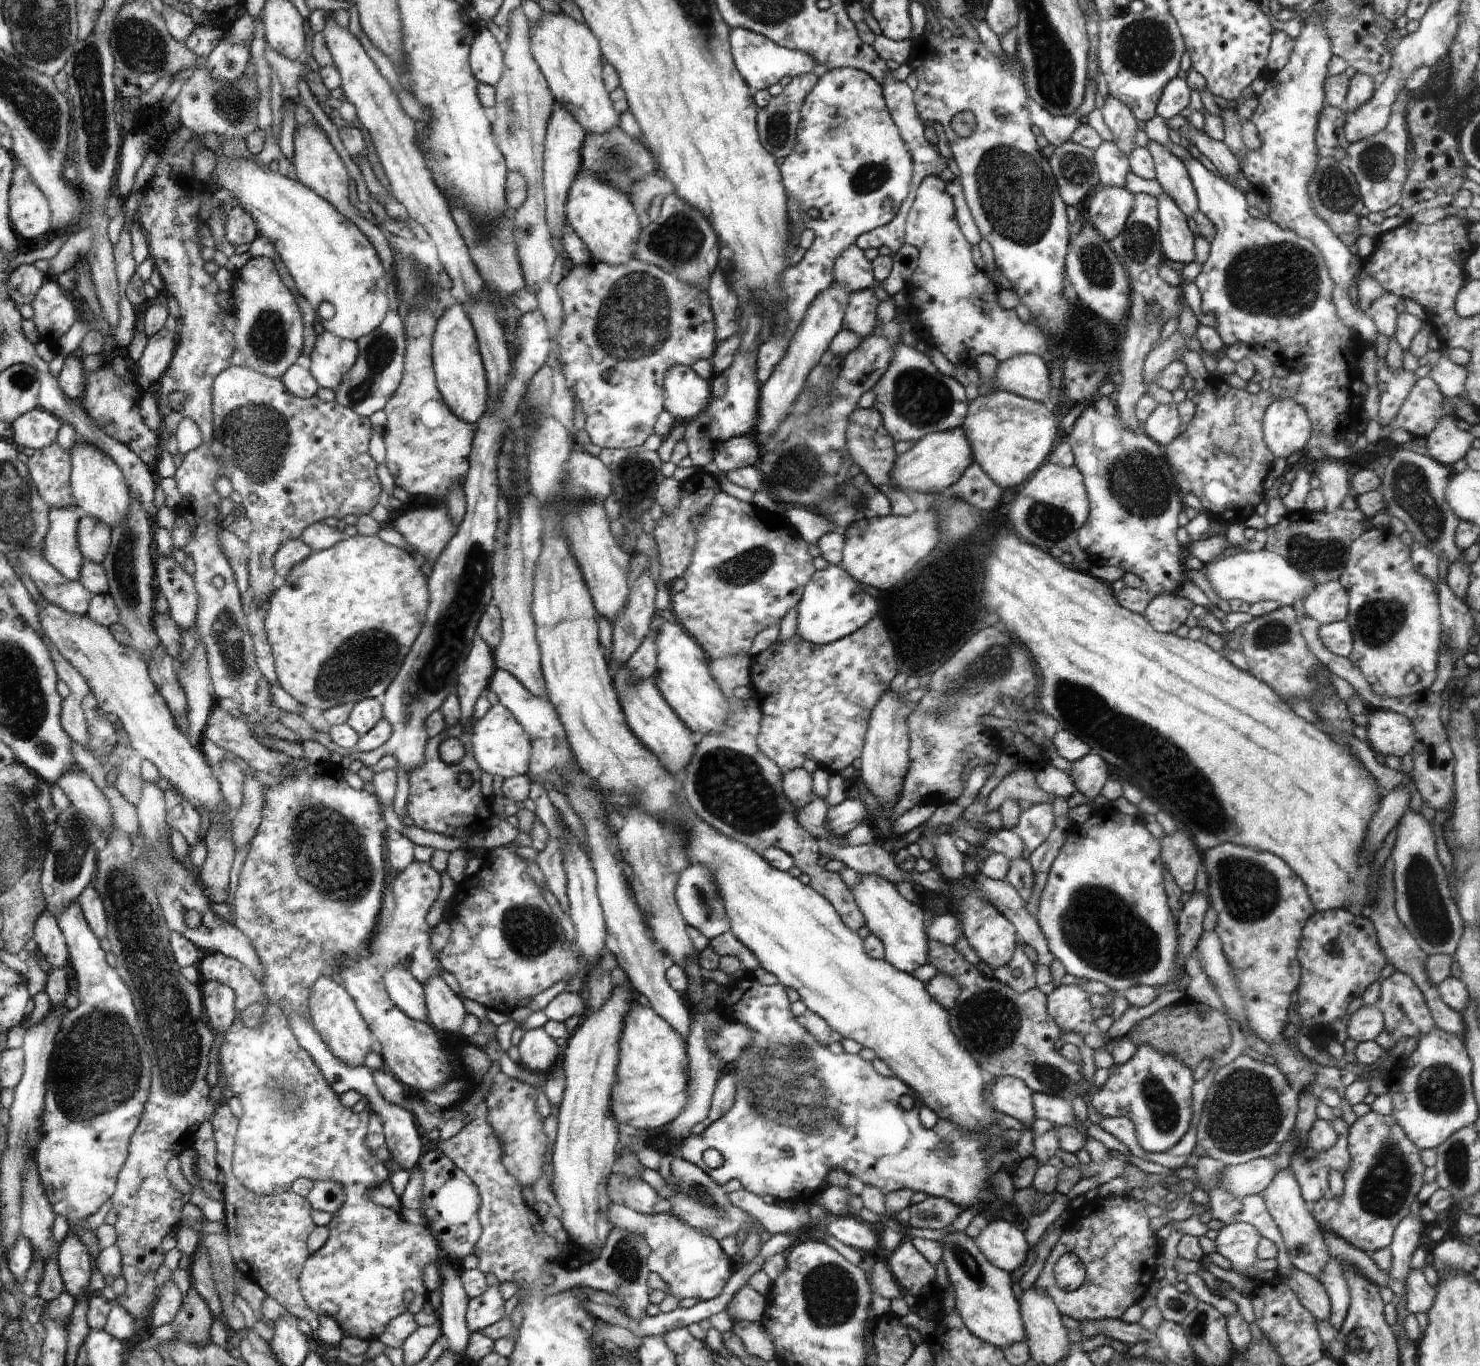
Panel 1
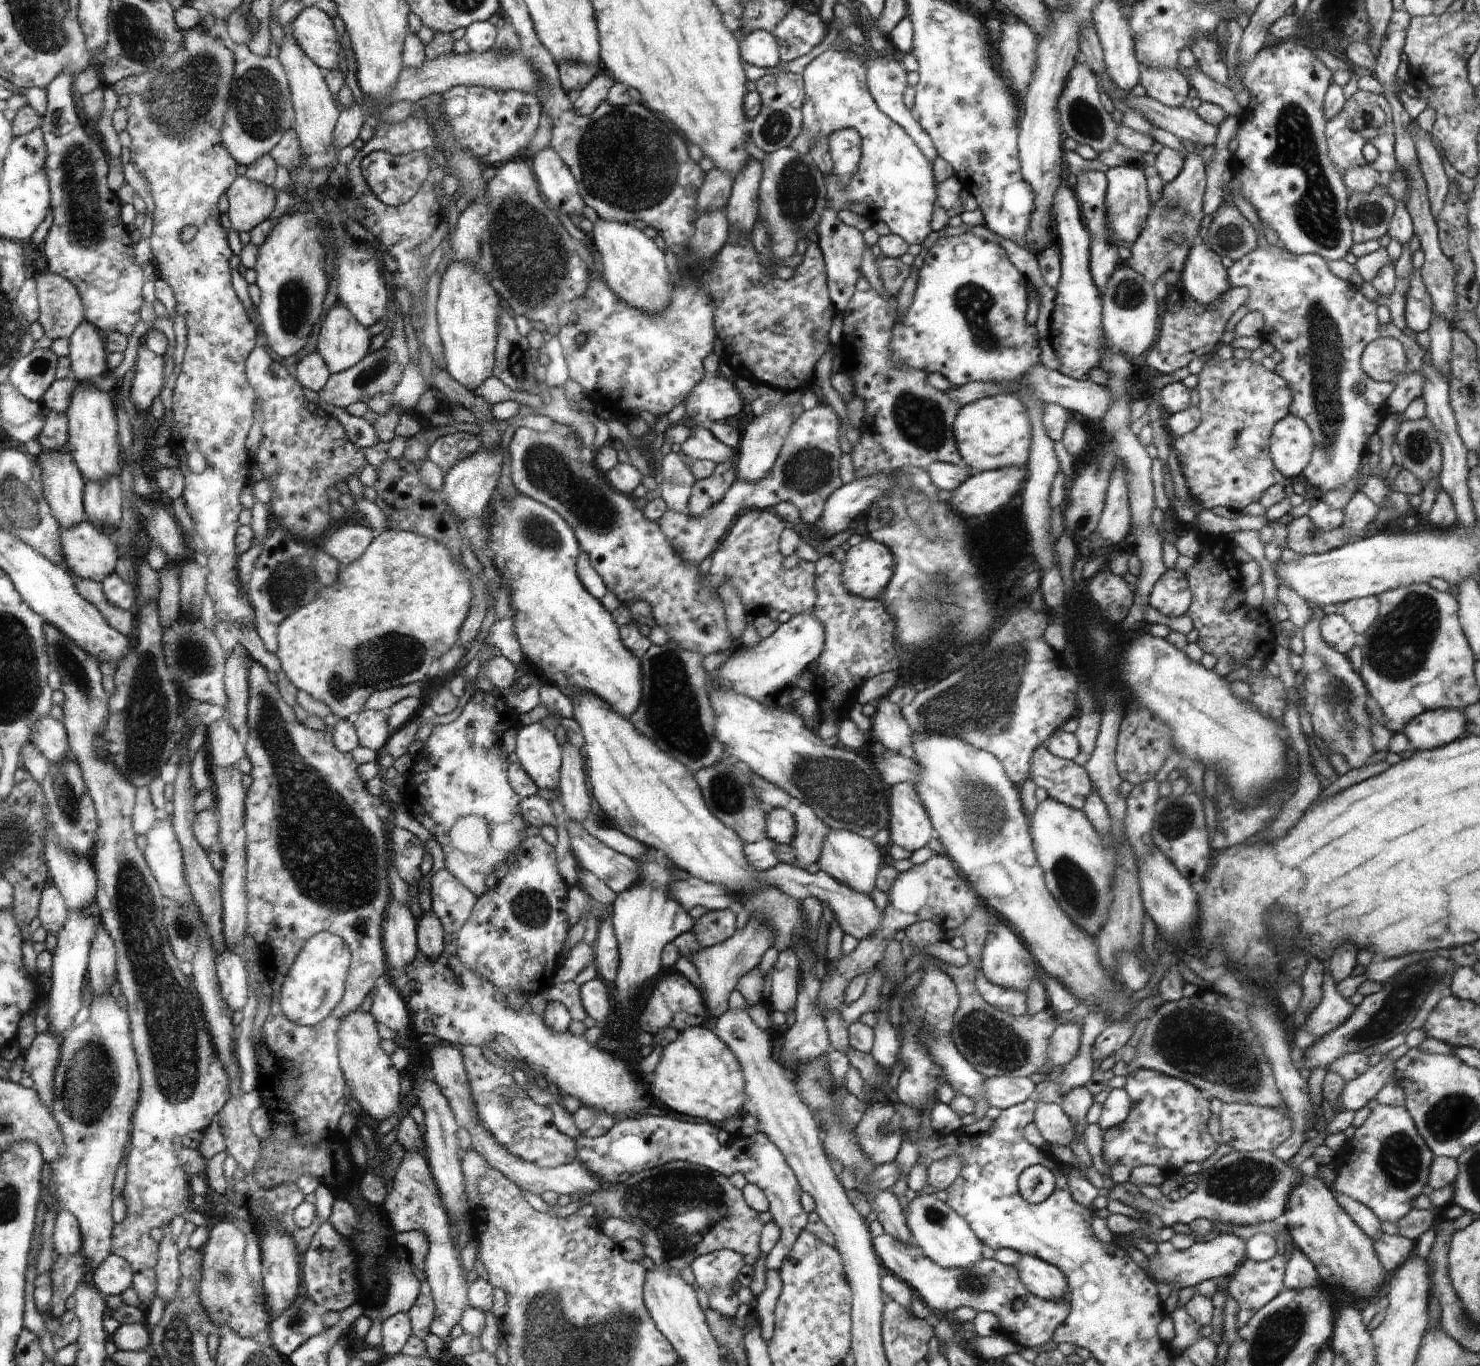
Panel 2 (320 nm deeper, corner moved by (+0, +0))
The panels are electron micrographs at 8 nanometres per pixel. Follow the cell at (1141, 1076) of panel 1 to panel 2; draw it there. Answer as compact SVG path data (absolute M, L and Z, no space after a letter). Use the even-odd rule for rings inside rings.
M1131 1067L1123 1087L1131 1102L1131 1111L1122 1123L1103 1130L1103 1154L1101 1162L1112 1168L1115 1164L1124 1164L1131 1171L1135 1166L1152 1164L1158 1166L1163 1173L1180 1170L1188 1162L1203 1164L1215 1153L1218 1144L1208 1131L1208 1121L1211 1117L1209 1101L1202 1097L1201 1090L1193 1084L1169 1077L1166 1073L1150 1069Z

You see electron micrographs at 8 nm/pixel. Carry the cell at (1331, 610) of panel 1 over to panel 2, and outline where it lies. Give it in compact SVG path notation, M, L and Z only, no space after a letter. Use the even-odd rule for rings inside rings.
M1360 597L1350 599L1338 606L1338 612L1350 623L1352 630L1360 636L1378 616L1378 597Z

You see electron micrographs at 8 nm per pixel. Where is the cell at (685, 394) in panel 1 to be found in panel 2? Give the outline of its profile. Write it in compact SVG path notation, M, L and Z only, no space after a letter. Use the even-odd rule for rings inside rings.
M720 373L712 378L702 377L685 398L688 418L696 425L734 418L744 406L734 385Z

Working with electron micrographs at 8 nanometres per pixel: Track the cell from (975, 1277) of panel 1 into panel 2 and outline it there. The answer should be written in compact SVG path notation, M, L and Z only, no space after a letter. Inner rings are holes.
M932 1193L922 1194L910 1201L906 1218L912 1244L922 1249L922 1252L939 1267L964 1270L983 1257L982 1243L968 1223L944 1201L936 1199Z

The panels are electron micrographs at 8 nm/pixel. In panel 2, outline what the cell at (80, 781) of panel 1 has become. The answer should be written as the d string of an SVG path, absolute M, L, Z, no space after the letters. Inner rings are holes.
M51 715L46 717L37 726L32 744L50 763L63 759L69 750L68 737L63 722Z

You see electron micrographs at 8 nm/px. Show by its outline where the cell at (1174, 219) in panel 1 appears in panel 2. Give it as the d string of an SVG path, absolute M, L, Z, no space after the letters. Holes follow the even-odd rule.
M1204 242L1192 247L1181 272L1183 286L1203 305L1214 305L1229 290L1231 282L1222 258Z

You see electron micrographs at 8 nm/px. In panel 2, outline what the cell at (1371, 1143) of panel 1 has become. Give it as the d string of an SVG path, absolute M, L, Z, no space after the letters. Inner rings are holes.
M1378 1103L1342 1150L1346 1160L1340 1162L1332 1183L1334 1194L1342 1193L1369 1206L1381 1220L1396 1223L1412 1209L1412 1201L1427 1184L1435 1156L1420 1136L1407 1108Z

